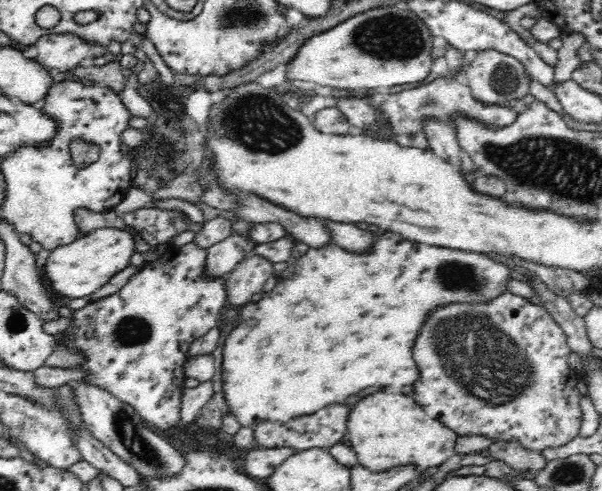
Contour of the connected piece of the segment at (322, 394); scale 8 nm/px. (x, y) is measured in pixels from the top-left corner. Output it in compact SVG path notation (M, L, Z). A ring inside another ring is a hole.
M385 231L385 235L377 234L379 237L373 241L373 245L365 251L365 253L349 253L349 250L337 246L329 241L325 245L318 248L309 247L309 249L297 261L297 269L291 277L278 281L273 291L263 294L263 299L257 302L249 302L243 305L241 309L241 323L231 330L223 344L223 362L222 362L222 384L223 397L231 411L241 425L251 425L256 423L259 425L261 421L267 421L267 417L271 417L271 421L287 421L291 417L303 415L303 413L315 413L331 403L339 403L343 399L347 399L349 395L355 395L361 389L367 387L389 387L389 385L413 385L415 386L422 379L422 369L419 369L417 361L415 361L415 343L417 337L423 329L423 325L427 323L427 319L431 319L431 313L437 309L443 309L451 303L457 305L483 305L483 303L491 303L495 301L499 295L511 293L509 285L513 281L513 273L507 265L491 259L484 253L471 253L467 251L459 251L455 249L443 249L443 247L431 247L431 245L419 245L413 241L407 241L393 232Z

